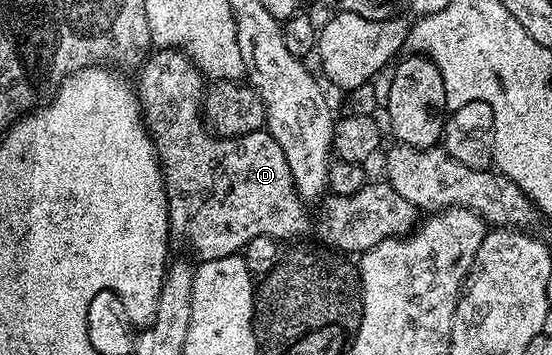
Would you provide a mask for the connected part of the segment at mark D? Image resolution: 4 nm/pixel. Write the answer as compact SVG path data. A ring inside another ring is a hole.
M155 49L143 61L137 74L136 89L138 100L142 103L142 120L162 165L170 233L198 257L199 263L229 259L245 250L248 240L256 240L256 236L285 240L301 232L306 222L306 212L302 208L304 202L298 197L288 160L284 160L284 152L269 130L263 128L235 138L219 138L211 133L204 125L202 112L204 75L182 50Z

